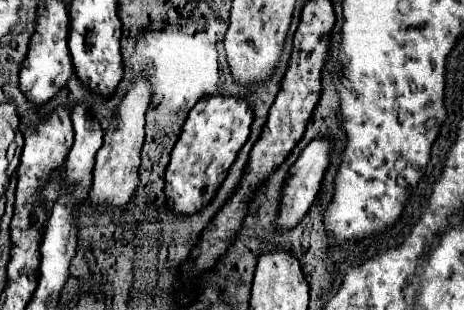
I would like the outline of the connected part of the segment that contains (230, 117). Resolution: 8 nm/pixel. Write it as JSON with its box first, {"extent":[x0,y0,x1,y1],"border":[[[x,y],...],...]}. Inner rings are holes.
{"extent":[164,95,252,215],"border":[[[220,95],[202,97],[198,101],[182,127],[182,135],[172,149],[170,165],[166,169],[164,193],[168,193],[168,205],[172,205],[176,213],[190,215],[212,201],[218,187],[226,179],[226,173],[234,163],[238,151],[248,139],[252,121],[252,105],[242,97]]]}

